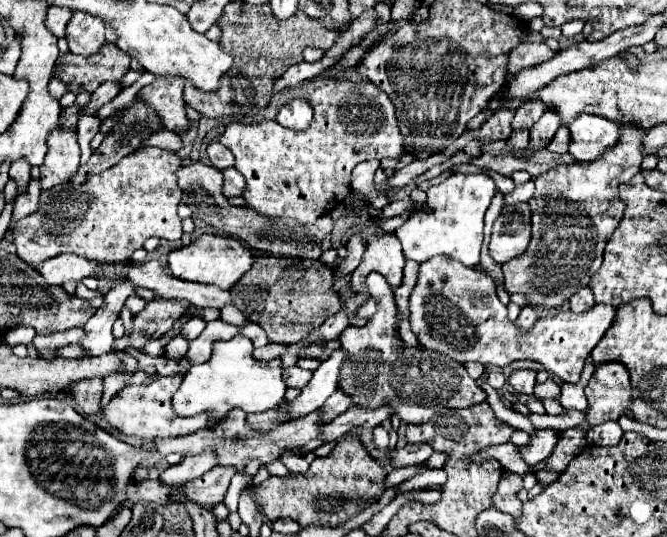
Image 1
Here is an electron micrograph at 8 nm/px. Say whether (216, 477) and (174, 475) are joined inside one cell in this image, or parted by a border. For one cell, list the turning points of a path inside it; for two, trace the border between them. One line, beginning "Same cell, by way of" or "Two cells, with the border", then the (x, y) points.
Two cells, with the border (174, 489), (180, 489), (182, 483), (200, 478), (203, 474), (209, 472), (211, 468), (218, 465)

